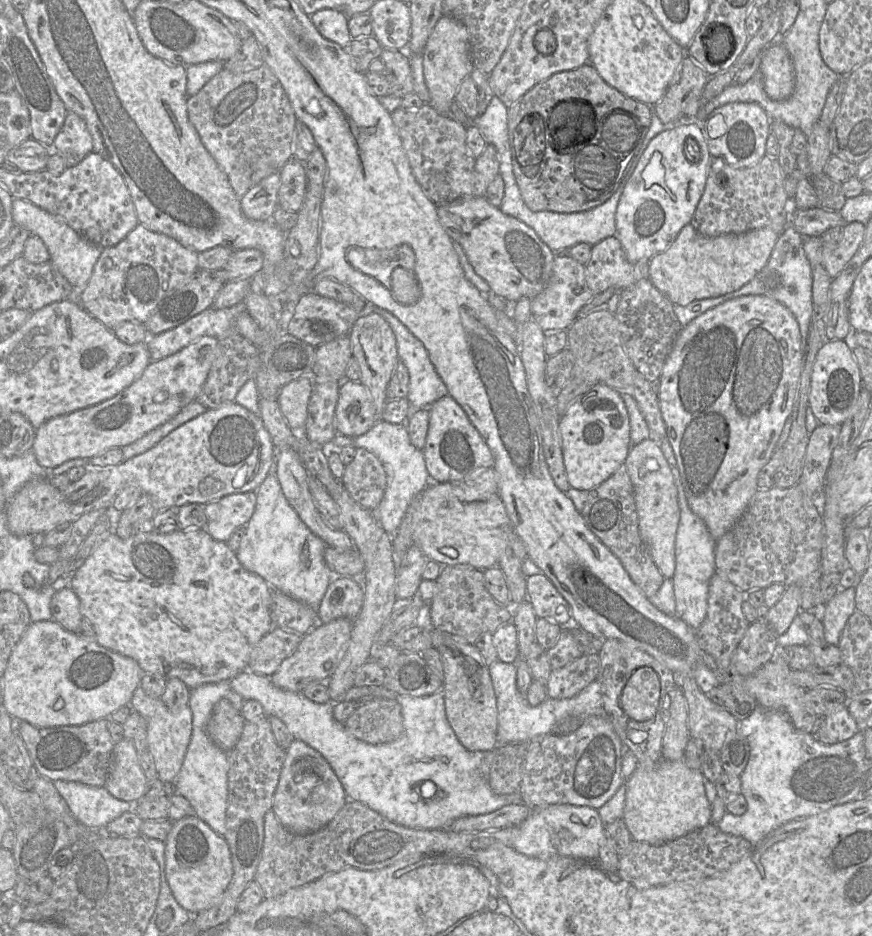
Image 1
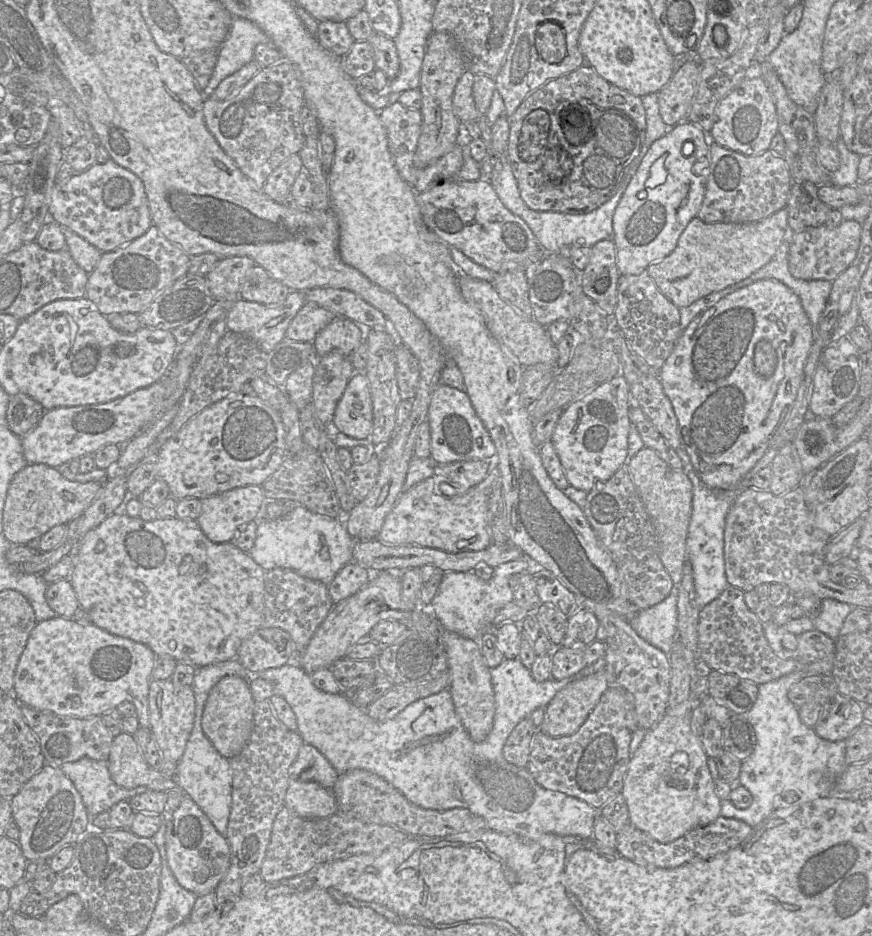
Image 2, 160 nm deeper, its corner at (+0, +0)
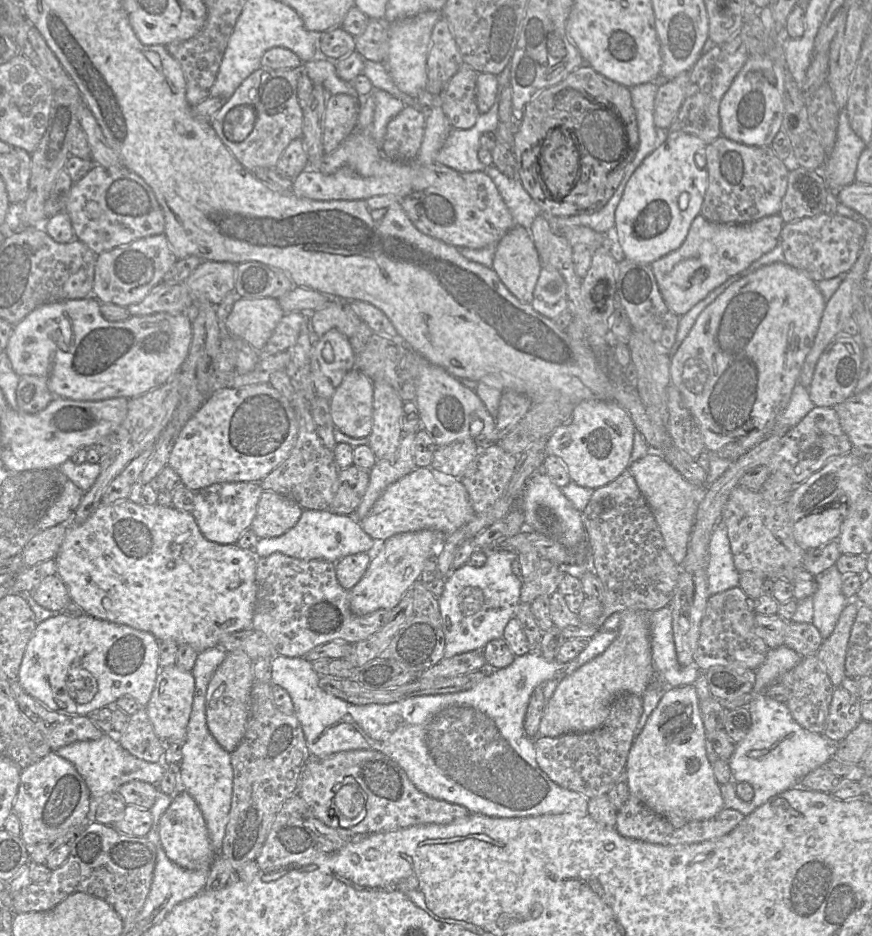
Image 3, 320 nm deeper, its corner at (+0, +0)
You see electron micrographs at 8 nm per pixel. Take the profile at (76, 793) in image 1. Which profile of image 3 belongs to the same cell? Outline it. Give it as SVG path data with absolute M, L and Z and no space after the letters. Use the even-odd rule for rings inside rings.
M103 734L97 740L74 742L56 752L73 764L95 801L109 793L116 792L121 785L133 780L157 785L166 771L166 766L162 762L151 763L133 756L119 744L115 735Z

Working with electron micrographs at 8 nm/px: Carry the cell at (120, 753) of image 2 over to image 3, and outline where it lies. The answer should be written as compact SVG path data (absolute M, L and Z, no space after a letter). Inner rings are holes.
M182 788L175 793L170 806L160 818L159 836L167 857L182 868L210 868L216 858L203 814L196 801Z

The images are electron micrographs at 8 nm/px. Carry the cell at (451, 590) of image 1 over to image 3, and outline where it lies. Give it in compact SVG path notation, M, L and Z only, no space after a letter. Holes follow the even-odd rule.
M551 563L553 566L550 567L547 575L542 576L542 569L540 567L538 571L524 580L521 587L520 603L532 604L538 596L551 596L557 590L566 573L557 564Z

